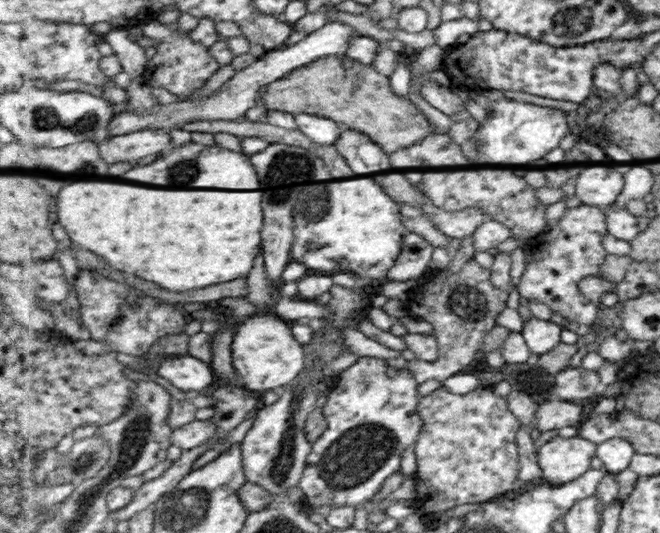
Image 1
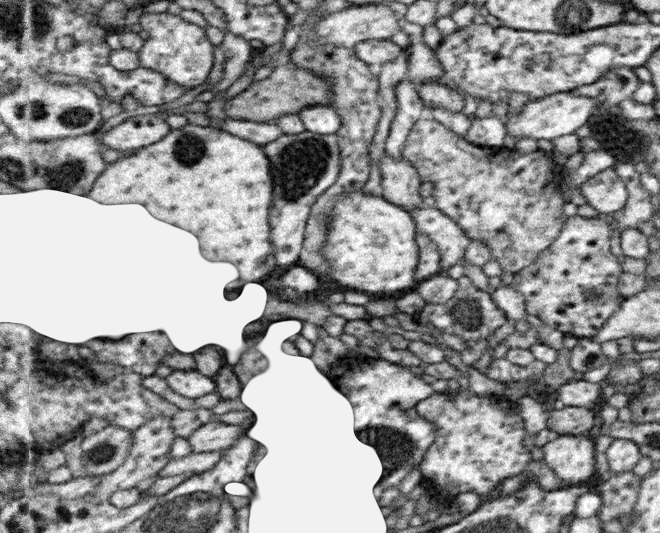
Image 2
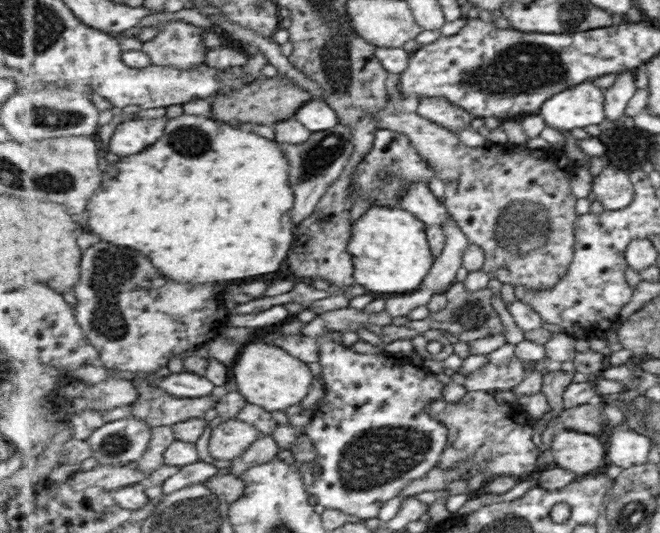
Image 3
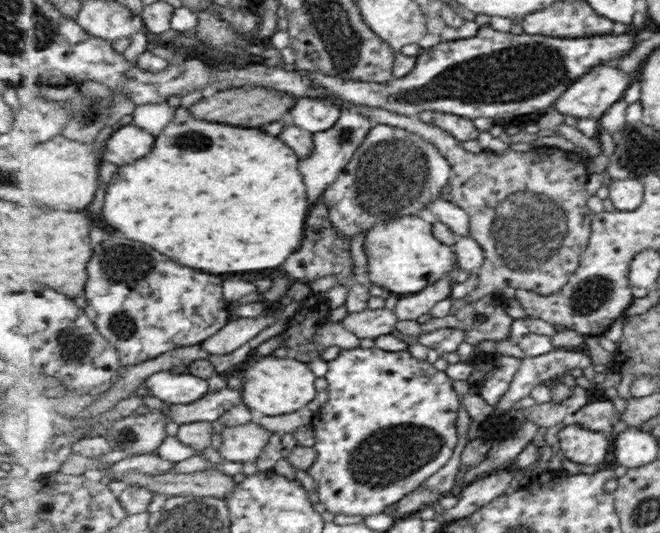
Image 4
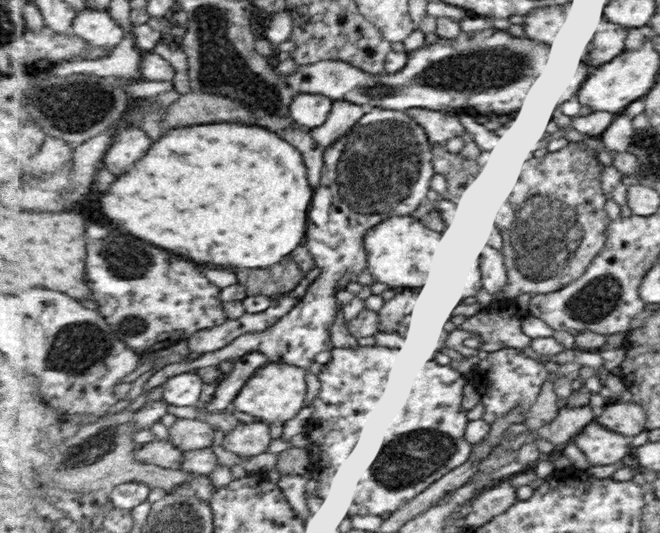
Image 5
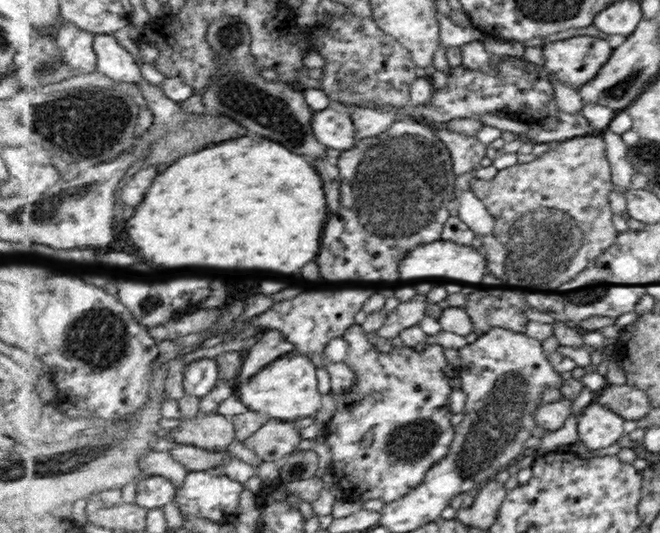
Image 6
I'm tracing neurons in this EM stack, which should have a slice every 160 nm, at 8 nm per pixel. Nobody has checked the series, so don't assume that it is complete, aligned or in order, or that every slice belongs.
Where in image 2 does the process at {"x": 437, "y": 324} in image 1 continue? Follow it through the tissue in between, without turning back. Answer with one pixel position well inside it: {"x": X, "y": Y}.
{"x": 471, "y": 314}

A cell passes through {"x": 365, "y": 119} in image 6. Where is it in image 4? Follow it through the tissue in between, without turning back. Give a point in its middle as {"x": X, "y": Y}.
{"x": 334, "y": 149}

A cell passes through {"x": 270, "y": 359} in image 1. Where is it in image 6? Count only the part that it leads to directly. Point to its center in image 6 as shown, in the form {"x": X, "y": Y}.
{"x": 291, "y": 389}

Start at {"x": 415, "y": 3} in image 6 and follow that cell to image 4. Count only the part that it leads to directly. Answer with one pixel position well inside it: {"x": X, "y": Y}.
{"x": 399, "y": 20}

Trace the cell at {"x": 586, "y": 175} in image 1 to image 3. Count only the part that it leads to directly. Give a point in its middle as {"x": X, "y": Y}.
{"x": 614, "y": 189}

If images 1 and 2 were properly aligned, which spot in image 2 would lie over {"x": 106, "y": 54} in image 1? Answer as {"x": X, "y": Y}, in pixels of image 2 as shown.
{"x": 106, "y": 46}

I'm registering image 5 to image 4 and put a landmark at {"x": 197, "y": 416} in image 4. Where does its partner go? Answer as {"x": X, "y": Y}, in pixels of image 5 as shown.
{"x": 188, "y": 412}

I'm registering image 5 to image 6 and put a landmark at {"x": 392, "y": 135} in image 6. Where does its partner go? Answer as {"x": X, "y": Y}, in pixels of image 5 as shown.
{"x": 376, "y": 117}

